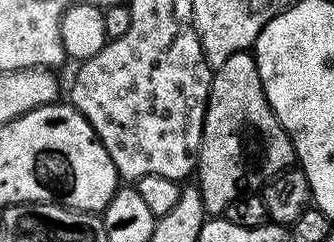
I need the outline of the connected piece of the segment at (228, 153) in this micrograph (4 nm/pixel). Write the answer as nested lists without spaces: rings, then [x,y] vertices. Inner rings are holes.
[[[249,51],[234,52],[224,66],[213,69],[202,148],[198,151],[196,186],[204,198],[207,213],[225,213],[228,202],[247,190],[261,189],[268,181],[288,168],[295,167],[294,143],[280,126],[264,94],[258,63]]]

